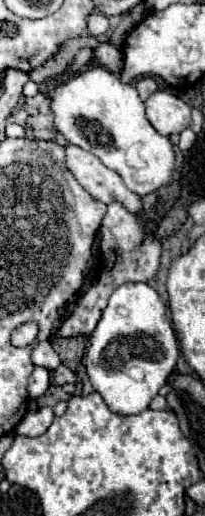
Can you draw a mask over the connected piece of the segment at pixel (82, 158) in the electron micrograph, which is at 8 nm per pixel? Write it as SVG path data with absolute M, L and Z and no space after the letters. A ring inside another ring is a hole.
M66 145L66 167L76 177L76 181L98 201L110 203L120 201L128 211L136 213L142 201L136 193L128 191L122 177L108 169L94 153L84 151L76 145Z

